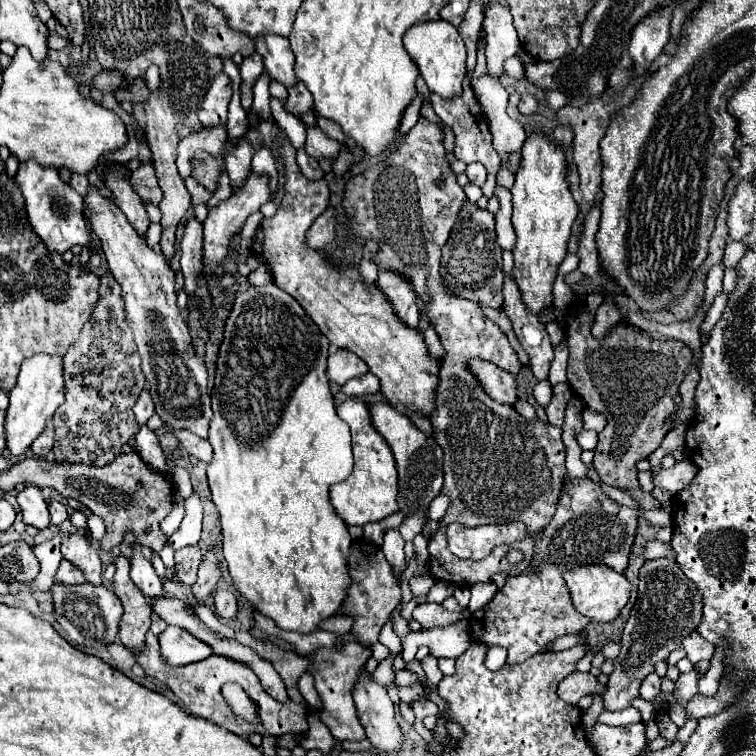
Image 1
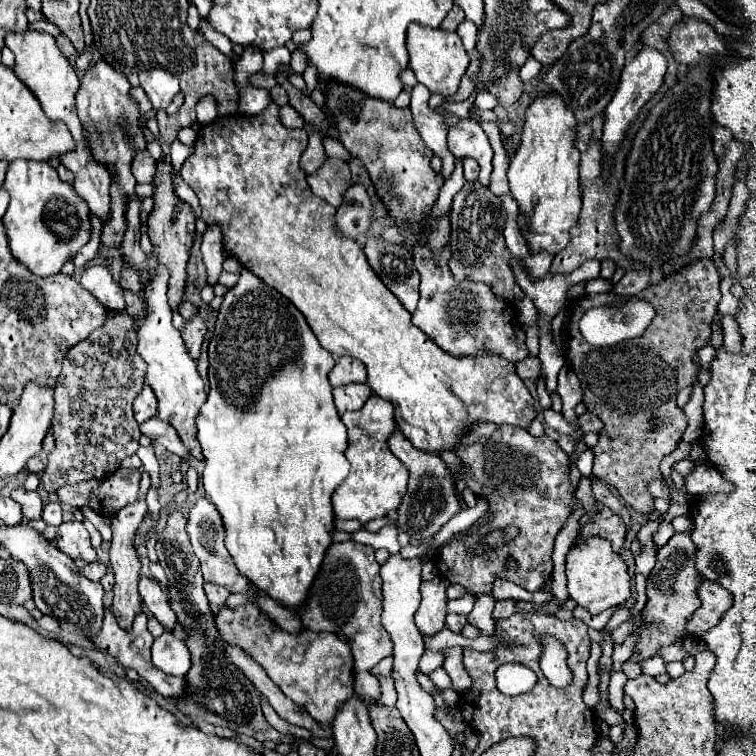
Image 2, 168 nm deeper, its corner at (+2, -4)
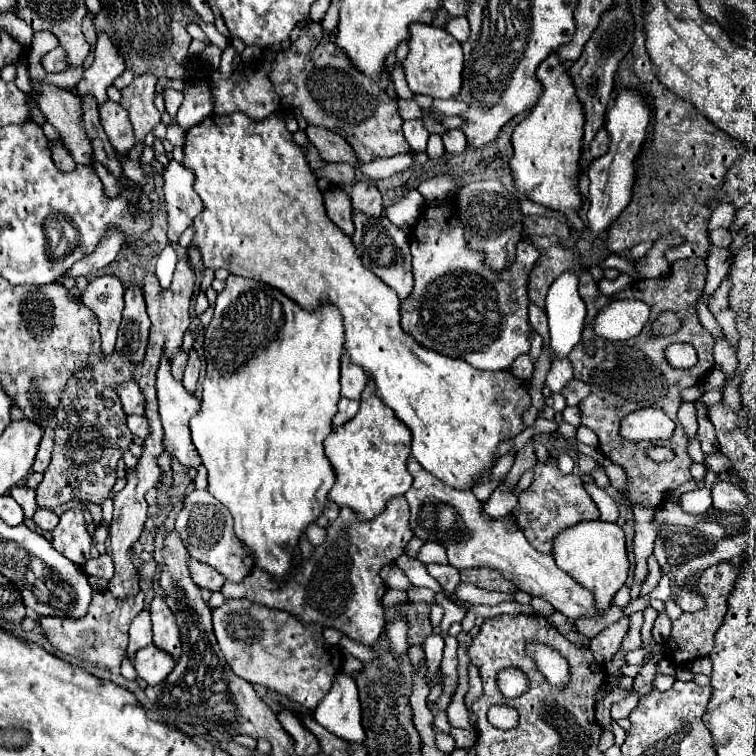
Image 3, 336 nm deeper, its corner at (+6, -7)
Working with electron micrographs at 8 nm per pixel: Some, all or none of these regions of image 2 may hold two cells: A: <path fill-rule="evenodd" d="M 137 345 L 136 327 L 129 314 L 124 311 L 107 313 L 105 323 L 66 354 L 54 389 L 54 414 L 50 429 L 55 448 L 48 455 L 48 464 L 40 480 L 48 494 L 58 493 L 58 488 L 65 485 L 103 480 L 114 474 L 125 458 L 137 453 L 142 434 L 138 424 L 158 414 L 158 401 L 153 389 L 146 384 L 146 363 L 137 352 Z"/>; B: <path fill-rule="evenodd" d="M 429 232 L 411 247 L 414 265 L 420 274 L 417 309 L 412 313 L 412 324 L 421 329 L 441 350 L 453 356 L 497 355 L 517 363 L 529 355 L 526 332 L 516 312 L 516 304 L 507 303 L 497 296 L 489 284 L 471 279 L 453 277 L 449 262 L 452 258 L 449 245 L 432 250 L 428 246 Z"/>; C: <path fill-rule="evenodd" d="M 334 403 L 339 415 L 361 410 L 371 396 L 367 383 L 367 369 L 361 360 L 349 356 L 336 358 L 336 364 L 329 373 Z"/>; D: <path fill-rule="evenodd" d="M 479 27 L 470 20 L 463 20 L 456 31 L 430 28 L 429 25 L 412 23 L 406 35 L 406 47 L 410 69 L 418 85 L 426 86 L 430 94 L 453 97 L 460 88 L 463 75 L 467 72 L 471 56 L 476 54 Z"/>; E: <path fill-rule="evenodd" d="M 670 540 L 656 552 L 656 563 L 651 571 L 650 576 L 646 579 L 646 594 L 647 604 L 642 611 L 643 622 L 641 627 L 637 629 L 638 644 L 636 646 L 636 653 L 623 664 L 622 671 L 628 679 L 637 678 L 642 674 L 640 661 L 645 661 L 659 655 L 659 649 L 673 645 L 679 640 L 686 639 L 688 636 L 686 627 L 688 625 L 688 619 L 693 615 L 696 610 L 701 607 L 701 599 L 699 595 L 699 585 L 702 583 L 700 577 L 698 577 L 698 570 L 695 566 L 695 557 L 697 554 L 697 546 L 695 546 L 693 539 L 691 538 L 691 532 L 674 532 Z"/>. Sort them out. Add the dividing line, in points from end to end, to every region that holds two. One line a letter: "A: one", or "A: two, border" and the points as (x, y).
A: two, border (145, 383), (134, 396), (131, 405), (133, 417), (138, 423)
B: one
C: two, border (366, 383), (349, 383), (334, 387)
D: two, border (456, 31), (465, 51), (470, 56)
E: one

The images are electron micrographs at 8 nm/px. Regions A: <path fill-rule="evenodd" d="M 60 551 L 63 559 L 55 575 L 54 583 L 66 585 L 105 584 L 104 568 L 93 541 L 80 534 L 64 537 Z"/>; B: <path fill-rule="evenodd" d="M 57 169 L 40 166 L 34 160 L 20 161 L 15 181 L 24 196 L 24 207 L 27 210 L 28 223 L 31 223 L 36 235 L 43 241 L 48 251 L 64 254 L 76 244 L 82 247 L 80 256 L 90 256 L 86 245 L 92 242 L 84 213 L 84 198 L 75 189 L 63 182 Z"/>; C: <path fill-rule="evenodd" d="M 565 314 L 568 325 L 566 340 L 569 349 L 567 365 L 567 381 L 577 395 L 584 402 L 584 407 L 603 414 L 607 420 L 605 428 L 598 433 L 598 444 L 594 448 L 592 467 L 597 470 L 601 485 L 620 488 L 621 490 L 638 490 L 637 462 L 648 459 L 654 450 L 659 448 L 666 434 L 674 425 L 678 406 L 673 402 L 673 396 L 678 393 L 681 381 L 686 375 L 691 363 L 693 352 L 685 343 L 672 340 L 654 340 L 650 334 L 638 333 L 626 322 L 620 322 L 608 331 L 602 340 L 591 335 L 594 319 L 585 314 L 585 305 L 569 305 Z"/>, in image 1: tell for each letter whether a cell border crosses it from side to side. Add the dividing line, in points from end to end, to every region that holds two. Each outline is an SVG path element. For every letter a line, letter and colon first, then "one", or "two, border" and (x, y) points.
A: two, border (63, 559), (70, 561), (82, 574), (86, 582)
B: one
C: one

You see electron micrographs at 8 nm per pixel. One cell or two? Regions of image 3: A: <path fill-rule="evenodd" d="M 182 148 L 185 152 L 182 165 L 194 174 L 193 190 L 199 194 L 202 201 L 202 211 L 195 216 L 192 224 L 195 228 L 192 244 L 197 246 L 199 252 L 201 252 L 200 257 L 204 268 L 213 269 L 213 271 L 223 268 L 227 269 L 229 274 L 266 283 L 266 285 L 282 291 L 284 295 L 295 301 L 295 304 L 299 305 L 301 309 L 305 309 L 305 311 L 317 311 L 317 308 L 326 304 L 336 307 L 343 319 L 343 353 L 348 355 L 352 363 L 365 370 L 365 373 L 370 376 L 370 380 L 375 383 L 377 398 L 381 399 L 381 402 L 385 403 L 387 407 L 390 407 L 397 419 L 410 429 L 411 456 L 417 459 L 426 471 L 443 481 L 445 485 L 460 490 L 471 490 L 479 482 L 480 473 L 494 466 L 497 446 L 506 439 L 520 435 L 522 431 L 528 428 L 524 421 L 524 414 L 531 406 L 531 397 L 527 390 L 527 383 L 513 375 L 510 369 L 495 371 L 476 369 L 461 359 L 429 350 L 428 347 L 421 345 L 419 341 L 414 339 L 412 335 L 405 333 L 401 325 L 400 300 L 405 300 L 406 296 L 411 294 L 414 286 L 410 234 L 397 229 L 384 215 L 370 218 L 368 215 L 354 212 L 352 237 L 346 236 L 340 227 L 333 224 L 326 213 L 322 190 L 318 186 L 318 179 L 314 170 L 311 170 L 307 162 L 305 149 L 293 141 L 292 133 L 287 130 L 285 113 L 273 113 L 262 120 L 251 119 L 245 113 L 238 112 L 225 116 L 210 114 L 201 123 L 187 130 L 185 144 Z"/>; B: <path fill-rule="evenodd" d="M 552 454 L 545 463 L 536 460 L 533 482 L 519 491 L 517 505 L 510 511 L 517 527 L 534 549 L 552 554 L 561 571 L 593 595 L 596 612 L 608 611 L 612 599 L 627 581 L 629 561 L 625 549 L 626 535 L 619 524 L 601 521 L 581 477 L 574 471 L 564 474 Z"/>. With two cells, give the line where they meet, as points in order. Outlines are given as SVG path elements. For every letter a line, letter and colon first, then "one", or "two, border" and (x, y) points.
A: two, border (351, 237), (354, 249), (361, 261), (395, 293), (399, 300)
B: two, border (599, 519), (581, 520), (565, 528), (554, 539), (551, 549), (552, 553)

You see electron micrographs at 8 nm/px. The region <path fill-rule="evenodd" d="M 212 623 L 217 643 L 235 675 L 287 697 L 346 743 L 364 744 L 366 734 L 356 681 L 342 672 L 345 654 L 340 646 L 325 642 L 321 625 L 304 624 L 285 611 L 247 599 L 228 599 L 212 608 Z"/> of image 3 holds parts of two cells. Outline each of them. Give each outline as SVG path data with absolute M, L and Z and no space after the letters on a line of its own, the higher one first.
M228 599L221 606L212 608L212 623L217 643L235 675L287 697L310 715L329 693L338 672L342 672L344 652L340 646L325 642L324 629L317 623L304 624L285 611L264 607L247 599Z
M338 672L329 693L311 716L330 734L349 744L364 744L362 708L356 681L345 672Z

